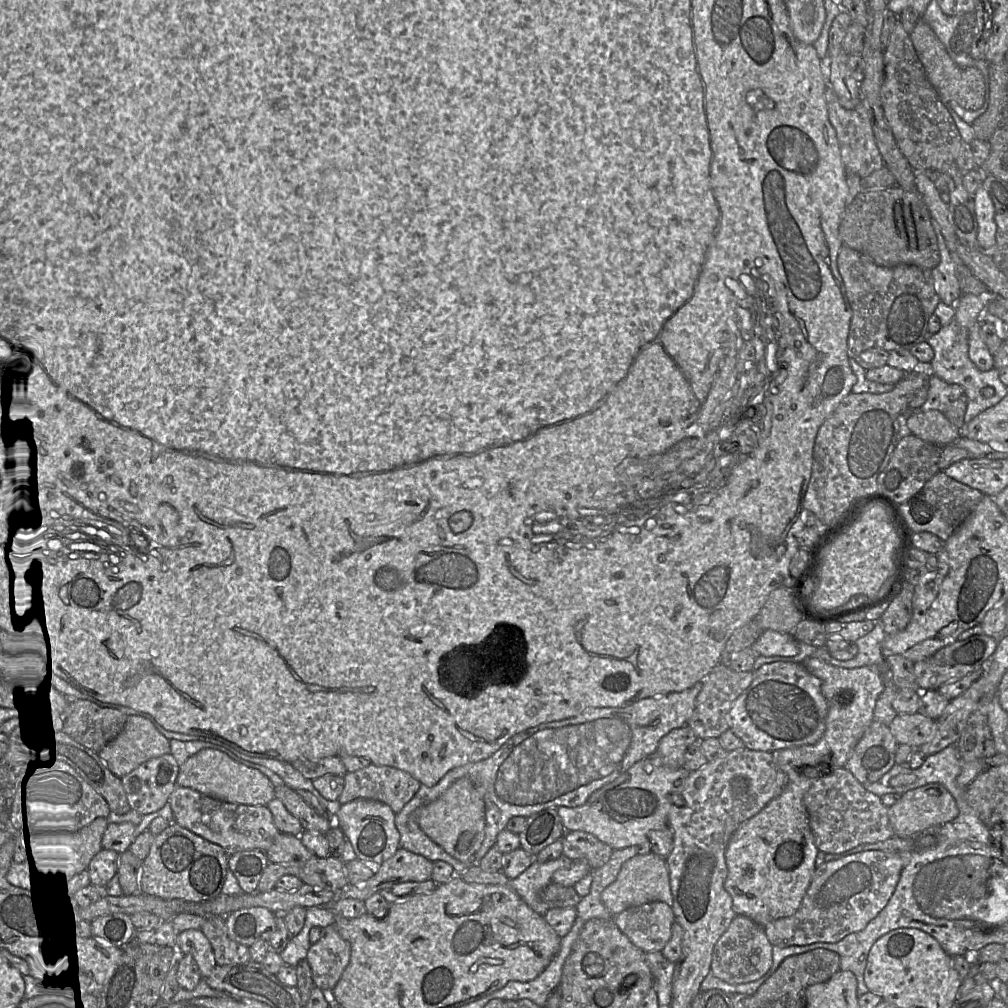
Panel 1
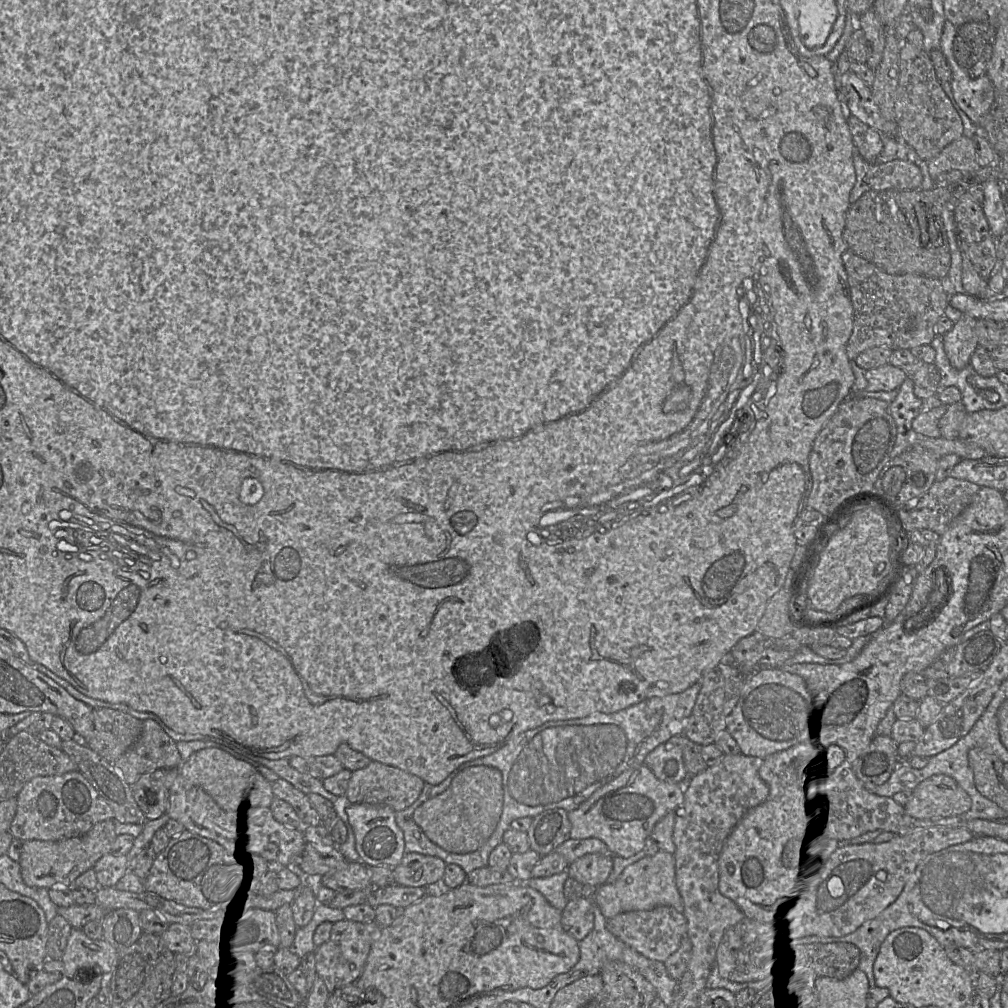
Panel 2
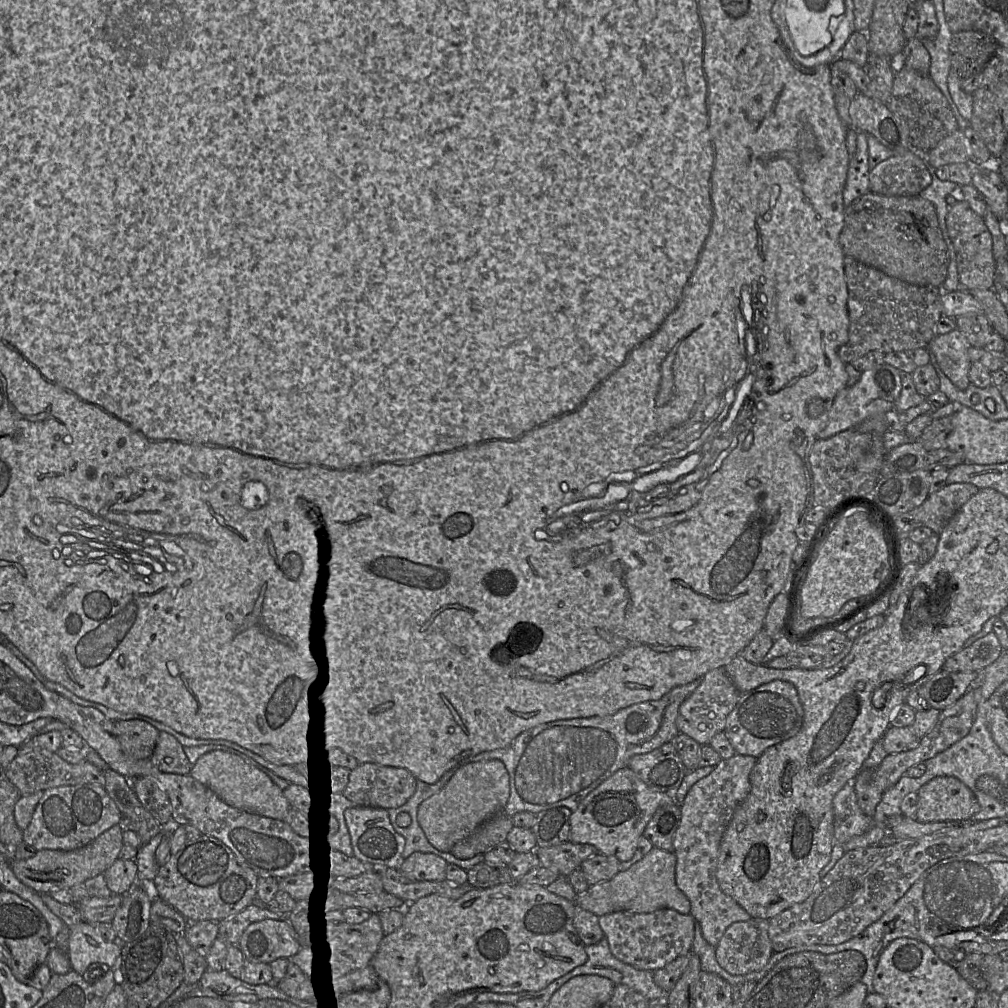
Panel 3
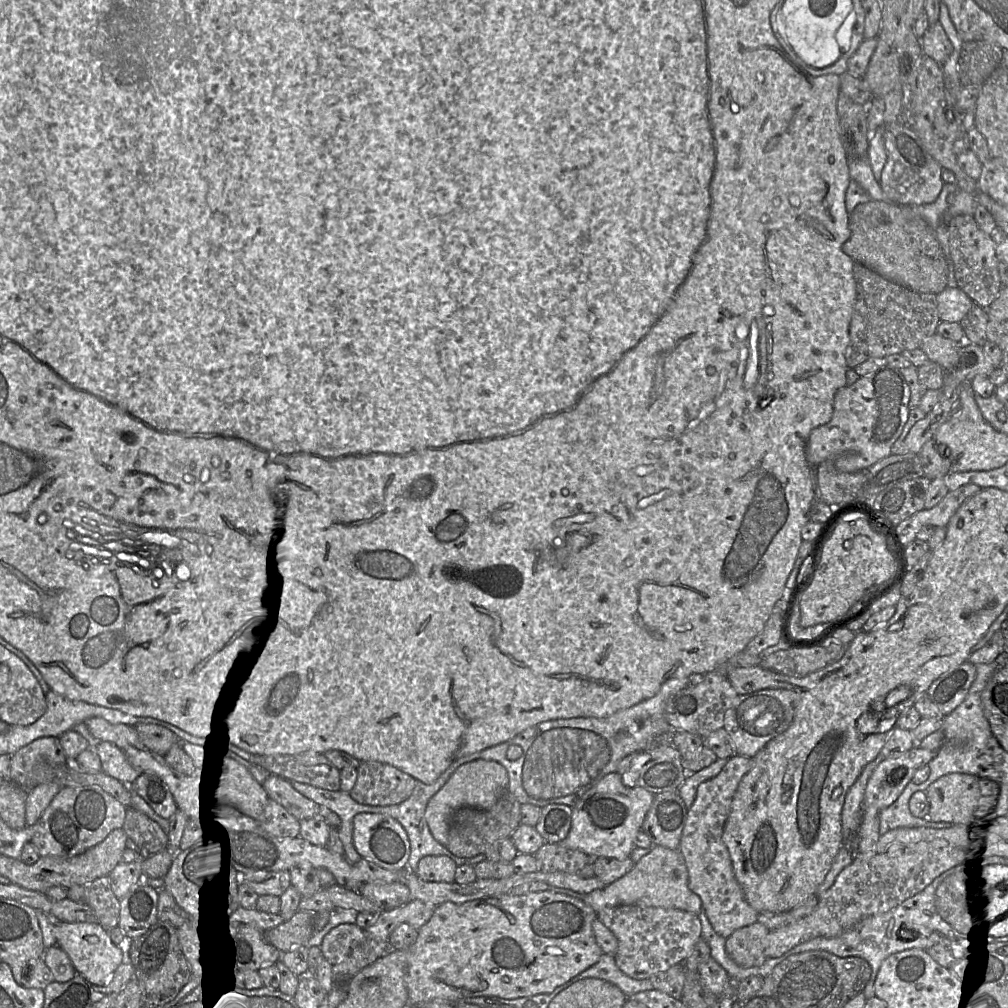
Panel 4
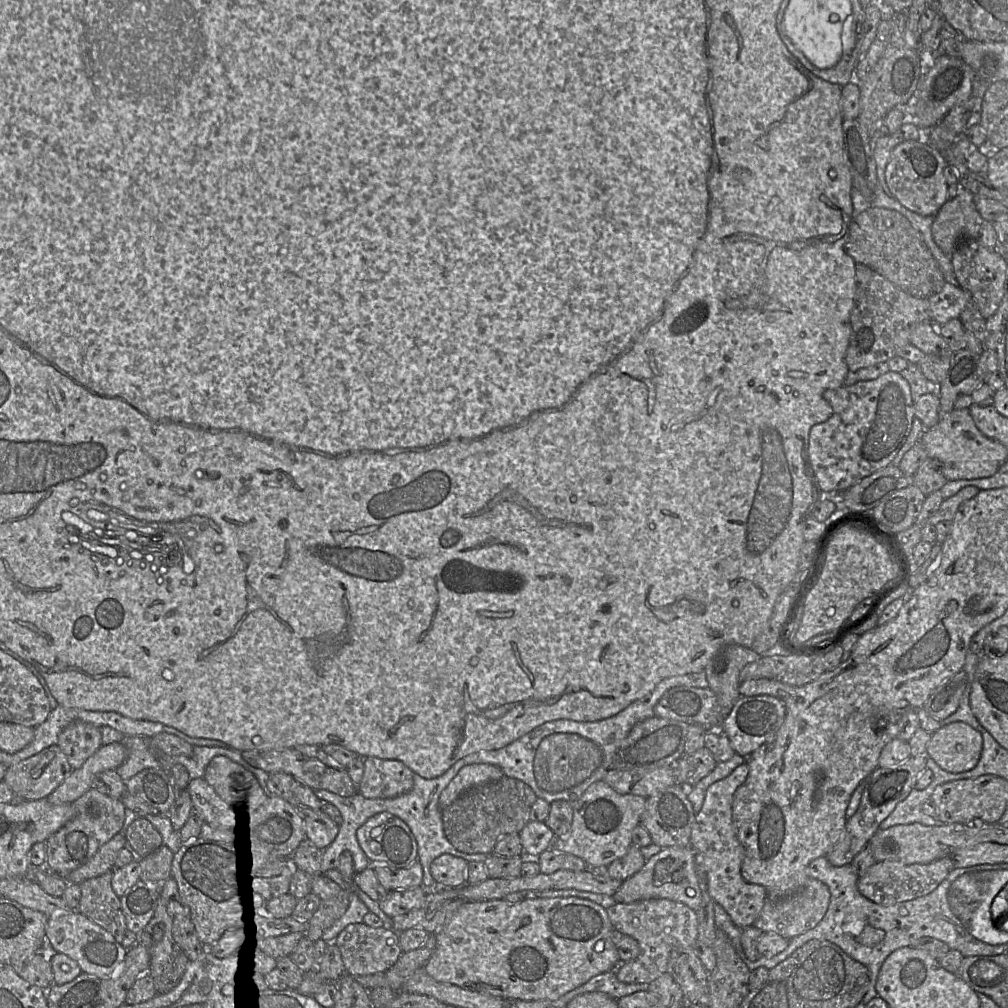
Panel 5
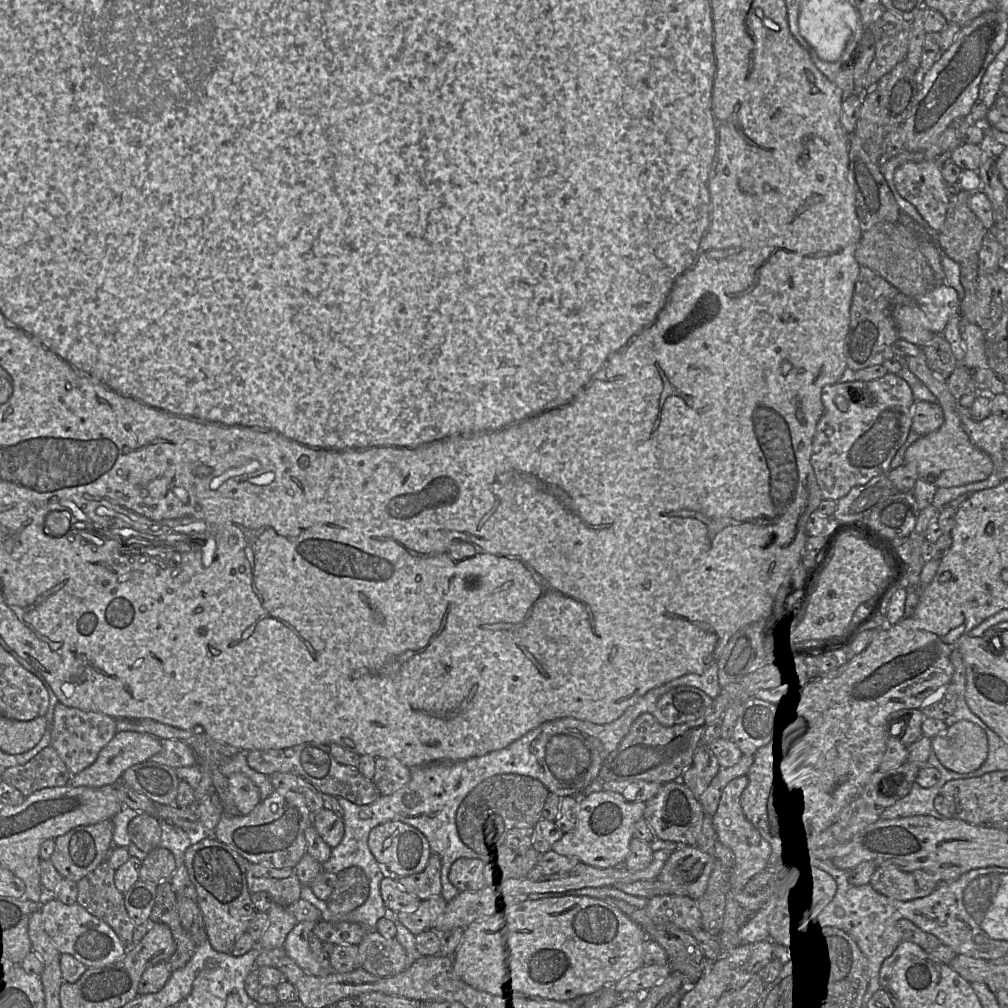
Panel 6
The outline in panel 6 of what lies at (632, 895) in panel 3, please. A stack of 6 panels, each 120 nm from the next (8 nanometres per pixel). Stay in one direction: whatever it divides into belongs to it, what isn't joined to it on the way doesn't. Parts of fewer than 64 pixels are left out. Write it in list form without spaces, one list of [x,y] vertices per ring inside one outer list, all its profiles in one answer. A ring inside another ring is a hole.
[[[679,845],[672,851],[657,879],[670,885],[670,894],[688,896],[697,901],[705,892],[714,868],[711,855],[694,845]]]

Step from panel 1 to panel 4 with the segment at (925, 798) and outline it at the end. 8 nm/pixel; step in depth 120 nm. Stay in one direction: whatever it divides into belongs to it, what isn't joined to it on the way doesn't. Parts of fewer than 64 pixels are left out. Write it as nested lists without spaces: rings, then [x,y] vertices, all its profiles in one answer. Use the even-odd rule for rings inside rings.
[[[951,773],[940,777],[925,791],[929,802],[927,818],[934,822],[952,824],[981,824],[991,816],[995,808],[995,794],[981,779],[964,774]]]

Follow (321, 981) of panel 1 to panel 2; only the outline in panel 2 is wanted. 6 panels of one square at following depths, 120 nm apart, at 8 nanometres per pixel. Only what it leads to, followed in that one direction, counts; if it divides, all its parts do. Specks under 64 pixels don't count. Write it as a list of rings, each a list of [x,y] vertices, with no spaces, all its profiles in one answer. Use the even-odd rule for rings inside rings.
[[[343,919],[333,923],[329,939],[312,952],[317,977],[323,981],[330,994],[359,978],[381,929],[375,921],[364,924]]]

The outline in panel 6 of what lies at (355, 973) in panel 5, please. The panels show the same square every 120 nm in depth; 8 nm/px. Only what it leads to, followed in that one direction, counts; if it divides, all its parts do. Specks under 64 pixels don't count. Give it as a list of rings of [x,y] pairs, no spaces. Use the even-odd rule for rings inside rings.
[[[376,929],[357,945],[359,968],[377,976],[392,977],[408,968],[408,956],[396,938],[386,938]]]

